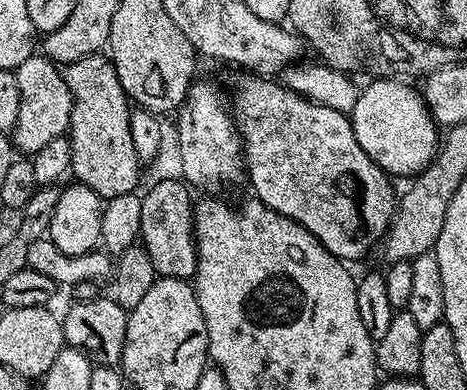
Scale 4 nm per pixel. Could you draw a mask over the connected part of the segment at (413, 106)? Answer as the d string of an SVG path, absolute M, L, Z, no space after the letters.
M394 77L375 78L373 81L367 82L370 83L367 87L361 88L354 110L349 112L350 124L356 133L356 141L360 141L360 149L364 149L364 153L368 153L368 157L380 170L385 171L391 177L397 177L397 175L413 177L419 175L438 154L440 127L431 117L430 110L426 108L426 100L417 90L413 91L406 84L409 82L390 78Z

